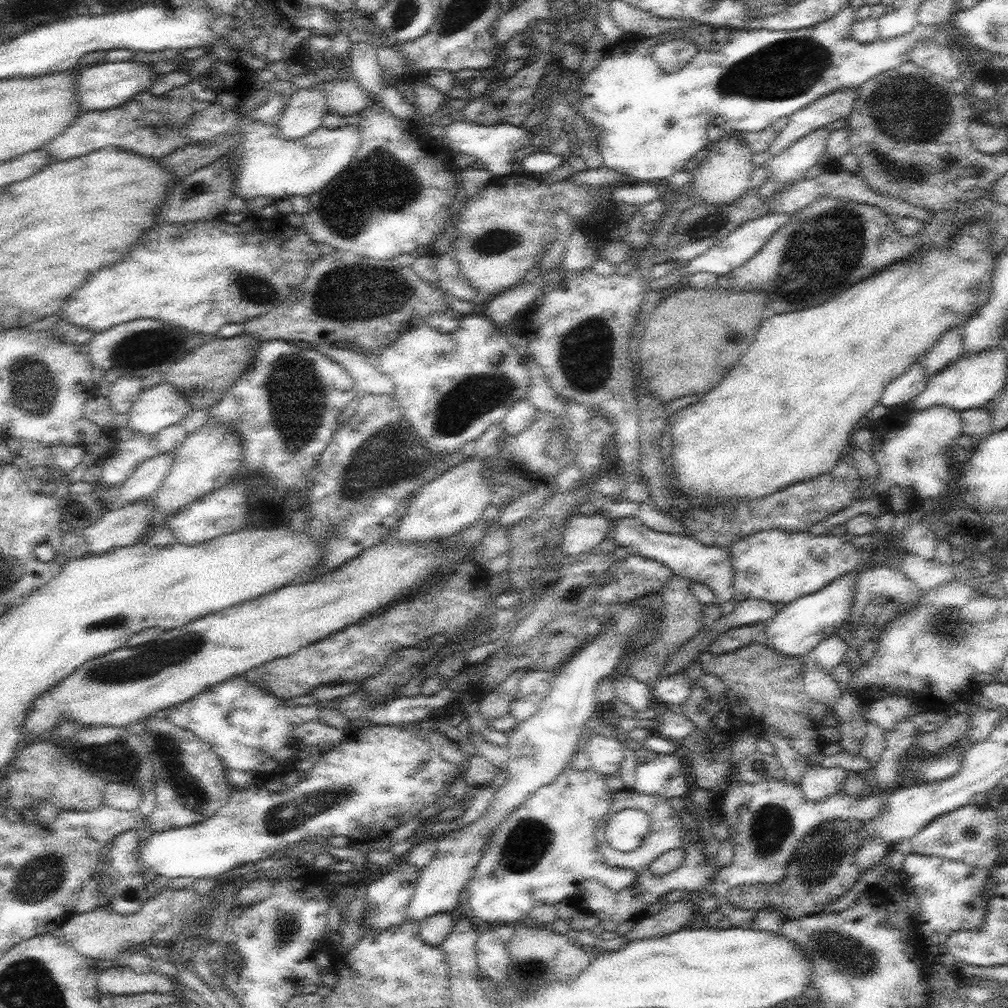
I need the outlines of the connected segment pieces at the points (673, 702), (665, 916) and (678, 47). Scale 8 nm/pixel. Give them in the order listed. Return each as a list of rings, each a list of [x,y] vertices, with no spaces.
[[[683,672],[660,678],[660,682],[653,687],[655,702],[671,707],[682,706],[690,696],[694,684],[696,680],[688,678]]]
[[[680,900],[668,903],[656,915],[647,914],[625,934],[626,942],[660,938],[684,929],[692,916],[701,916],[700,907],[692,901]]]
[[[691,37],[667,40],[656,46],[653,57],[665,73],[678,72],[697,55],[697,46]]]

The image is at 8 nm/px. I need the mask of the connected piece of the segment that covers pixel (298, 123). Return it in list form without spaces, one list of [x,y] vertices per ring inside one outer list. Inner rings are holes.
[[[319,86],[297,89],[289,97],[284,116],[280,119],[281,138],[298,140],[323,125],[328,112],[325,92]]]

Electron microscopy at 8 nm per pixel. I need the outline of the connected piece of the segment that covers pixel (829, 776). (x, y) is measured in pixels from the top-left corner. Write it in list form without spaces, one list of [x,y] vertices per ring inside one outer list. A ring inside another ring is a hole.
[[[816,762],[809,764],[800,782],[804,796],[816,802],[844,790],[847,773],[840,766],[822,768]]]

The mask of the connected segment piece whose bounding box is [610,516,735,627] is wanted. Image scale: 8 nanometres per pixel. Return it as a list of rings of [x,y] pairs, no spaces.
[[[630,516],[611,521],[610,537],[612,537],[618,546],[626,546],[632,549],[633,552],[642,556],[652,558],[670,567],[670,570],[682,579],[691,580],[692,583],[701,582],[707,584],[713,592],[713,608],[707,609],[704,616],[704,626],[708,627],[715,623],[721,616],[719,608],[724,602],[733,599],[733,584],[735,579],[734,565],[731,552],[726,547],[708,546],[700,542],[694,535],[686,535],[680,533],[656,532],[649,526],[646,526],[638,516]]]

